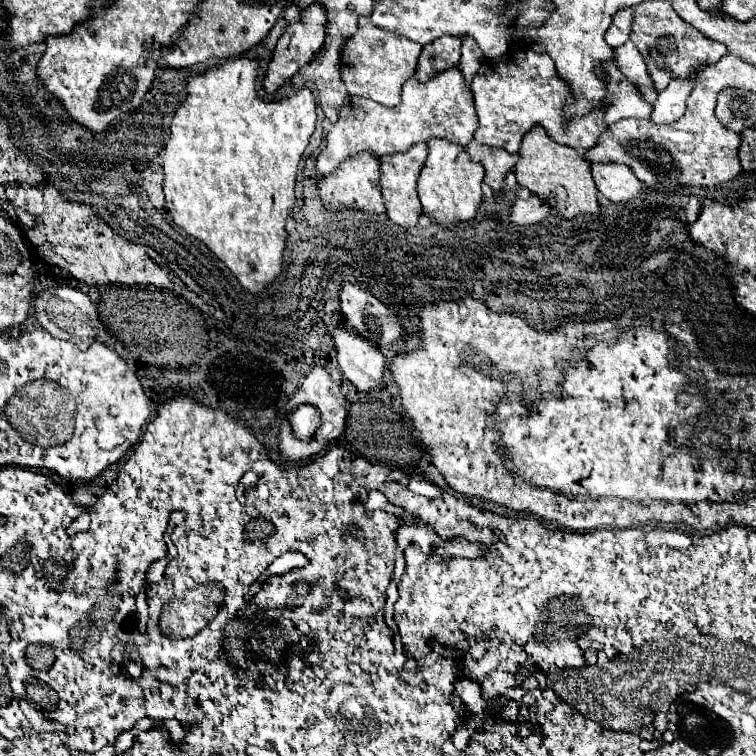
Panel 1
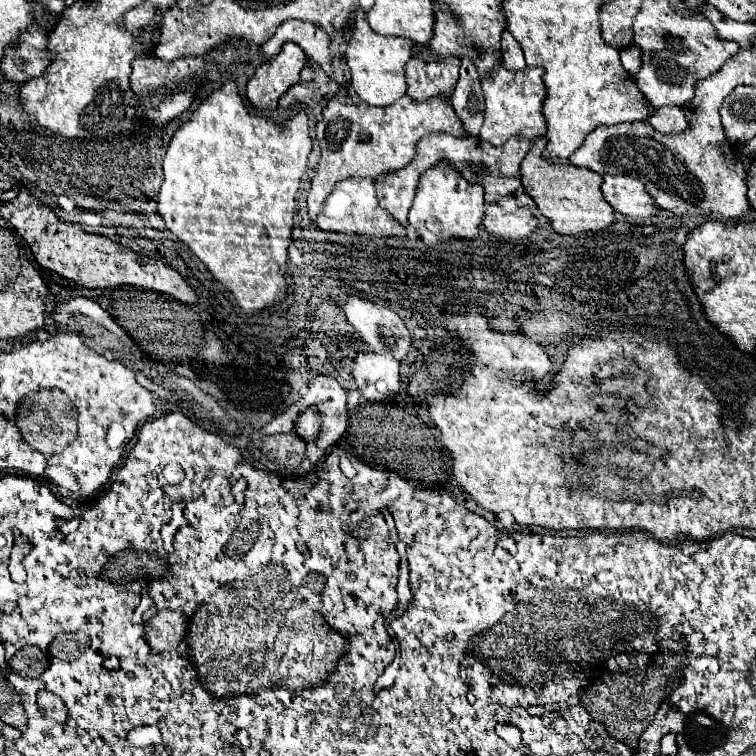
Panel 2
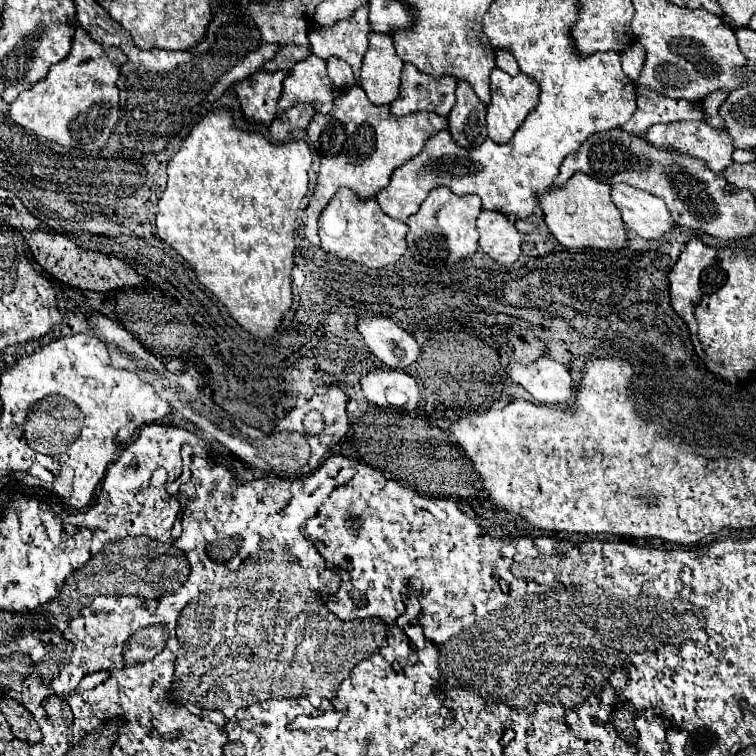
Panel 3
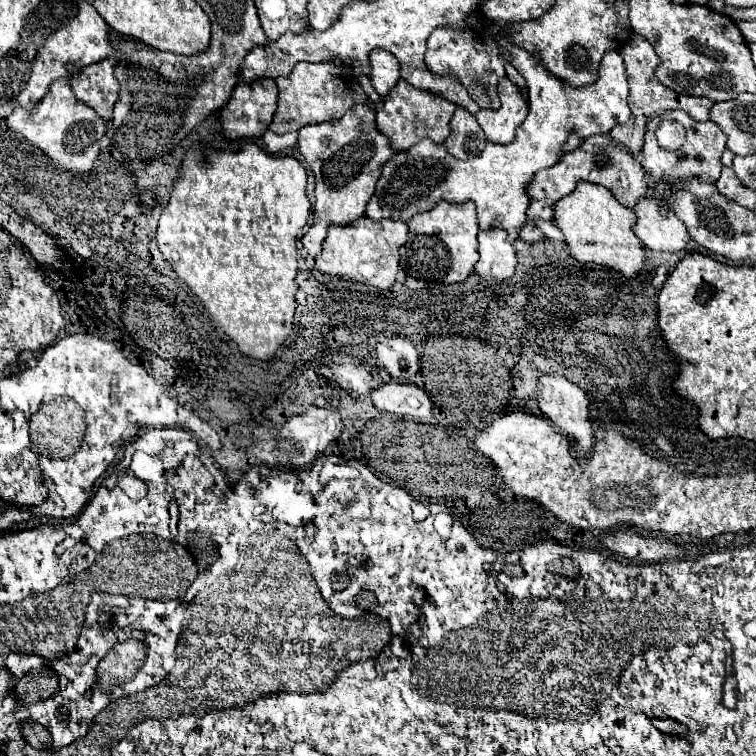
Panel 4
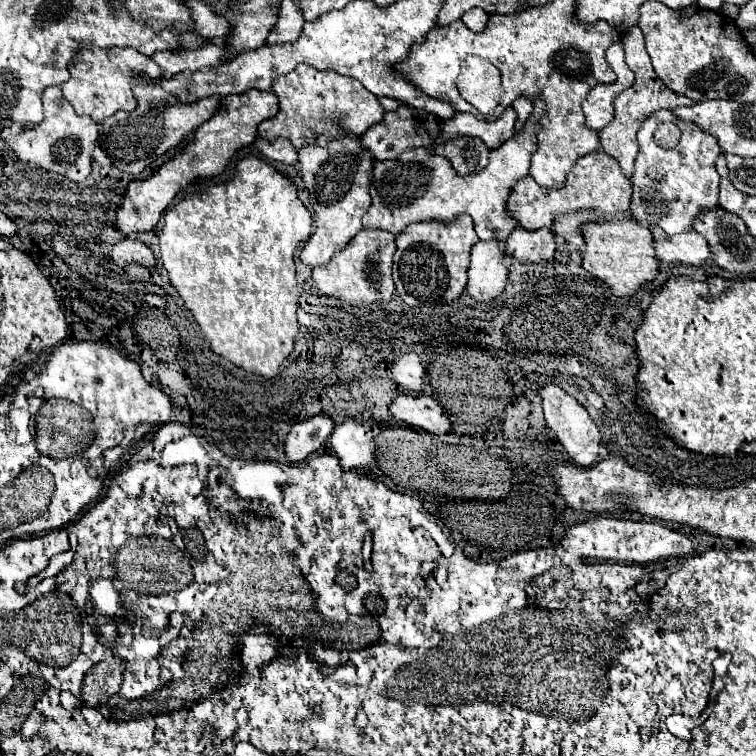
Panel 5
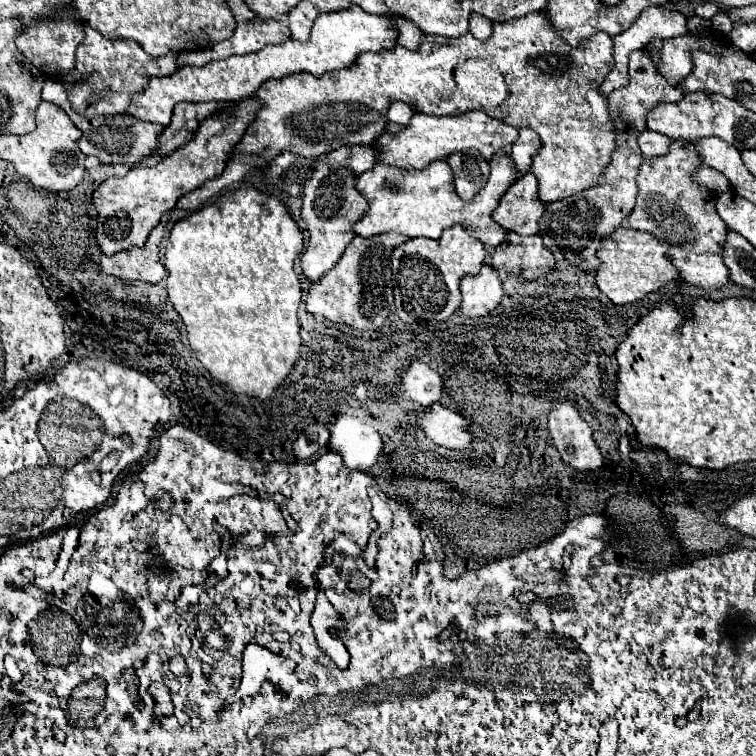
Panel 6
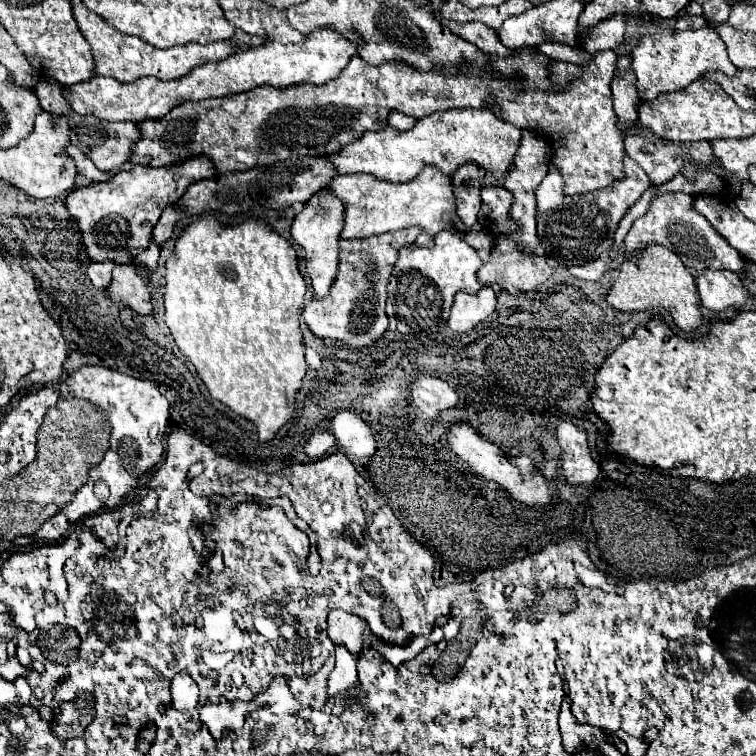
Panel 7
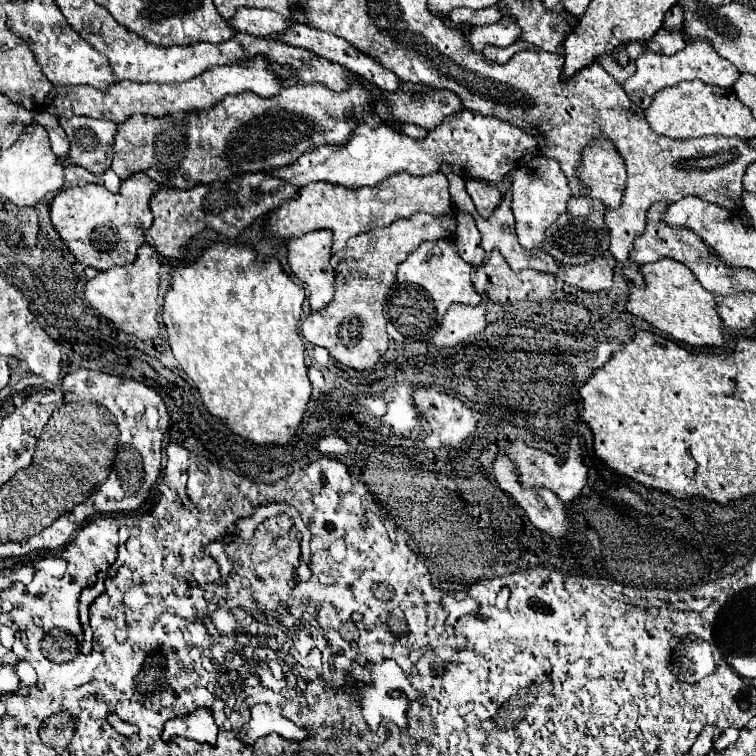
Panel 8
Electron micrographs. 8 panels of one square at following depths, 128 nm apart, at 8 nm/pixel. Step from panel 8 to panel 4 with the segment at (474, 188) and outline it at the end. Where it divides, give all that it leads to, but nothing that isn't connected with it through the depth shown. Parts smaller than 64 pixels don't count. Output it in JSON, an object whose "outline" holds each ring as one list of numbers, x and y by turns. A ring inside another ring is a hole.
{"outline":[[608,134,590,136,574,152,566,152,566,156,556,164,556,168,536,172,536,178,528,188,528,194,530,194,528,218,540,216,544,220,552,220,554,202,560,200,562,196,570,194,576,188,578,180,606,186,628,208,632,208,636,204,636,200,642,194,646,194,646,190,648,190,648,182,646,182,648,172,642,168,640,160,634,154,630,154,620,142,614,142,614,138]]}

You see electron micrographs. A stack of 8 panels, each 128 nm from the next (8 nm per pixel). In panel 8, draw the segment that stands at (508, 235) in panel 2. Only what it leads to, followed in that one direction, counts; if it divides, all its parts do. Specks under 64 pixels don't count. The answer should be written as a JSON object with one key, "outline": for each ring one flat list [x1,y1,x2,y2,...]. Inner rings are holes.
{"outline":[[452,304,444,316,440,330,434,334,432,344,436,346,456,346,464,342,464,336,472,336,486,326,486,304,478,306]]}

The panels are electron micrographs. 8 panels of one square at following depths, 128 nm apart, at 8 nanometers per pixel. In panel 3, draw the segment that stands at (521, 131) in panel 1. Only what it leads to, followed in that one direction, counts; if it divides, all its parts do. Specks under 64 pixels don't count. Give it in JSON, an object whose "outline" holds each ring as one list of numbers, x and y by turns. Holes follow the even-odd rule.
{"outline":[[500,68,492,70,492,100,488,106,488,114,486,114,486,128,488,128,488,138,494,140,496,144,506,144,512,134,516,132,516,128,524,122,524,118,536,108,538,104,538,96,540,96,540,86,538,82,528,76,528,74,518,74,518,76,508,76,506,72,502,72]]}

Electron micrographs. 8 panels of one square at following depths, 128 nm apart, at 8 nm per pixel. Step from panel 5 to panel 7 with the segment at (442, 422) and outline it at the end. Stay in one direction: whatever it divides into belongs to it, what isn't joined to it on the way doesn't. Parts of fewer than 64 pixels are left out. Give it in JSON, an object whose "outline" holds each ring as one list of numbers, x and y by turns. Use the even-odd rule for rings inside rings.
{"outline":[[466,420,452,422,452,426,448,428,448,446,450,446,450,450,456,456,460,456,464,462,468,462,470,468,474,468,476,474,480,474,482,478,494,480,500,486,504,486,512,494,514,500,518,500,522,504,528,504,528,506,546,506,550,502,548,484,542,478,542,474,536,470,536,466,534,466,530,456,506,458,504,452,496,444,484,440]]}

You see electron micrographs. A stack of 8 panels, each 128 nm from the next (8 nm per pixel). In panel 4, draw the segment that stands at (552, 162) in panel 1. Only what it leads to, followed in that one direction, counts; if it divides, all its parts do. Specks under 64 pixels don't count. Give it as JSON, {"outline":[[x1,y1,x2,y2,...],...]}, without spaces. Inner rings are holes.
{"outline":[[578,182,570,196,564,196,554,204,554,224,564,234,566,246,578,262,604,264,622,272,626,278,634,278,642,270,644,244,632,232,634,212,622,206,604,186]]}

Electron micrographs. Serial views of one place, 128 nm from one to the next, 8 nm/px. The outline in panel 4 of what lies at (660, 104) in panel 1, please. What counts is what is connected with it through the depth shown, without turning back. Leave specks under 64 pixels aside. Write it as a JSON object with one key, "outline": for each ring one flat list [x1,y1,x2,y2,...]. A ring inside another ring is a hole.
{"outline":[[668,112,668,114,656,116,654,120,650,120,650,124,646,128,646,140,644,140,644,148,642,148,642,158,644,158,642,166,646,168,646,172,652,174,648,186,654,186,656,182,674,182,674,180,688,178,688,176,698,176,702,180,716,182,720,176,720,170,722,170,720,156,726,150,726,140,728,140,726,134,712,120,696,122,682,112],[666,118,672,118,686,128,686,142,682,144,680,150,664,150,656,140,656,130,658,130,660,122]]}

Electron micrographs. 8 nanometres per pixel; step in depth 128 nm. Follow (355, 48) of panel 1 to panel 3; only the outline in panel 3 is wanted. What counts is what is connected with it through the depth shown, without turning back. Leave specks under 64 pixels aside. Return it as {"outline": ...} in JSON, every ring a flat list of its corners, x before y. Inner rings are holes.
{"outline":[[368,34,368,50,362,58,360,86,372,104,392,104,400,92,400,70,404,62,396,54,388,34]]}

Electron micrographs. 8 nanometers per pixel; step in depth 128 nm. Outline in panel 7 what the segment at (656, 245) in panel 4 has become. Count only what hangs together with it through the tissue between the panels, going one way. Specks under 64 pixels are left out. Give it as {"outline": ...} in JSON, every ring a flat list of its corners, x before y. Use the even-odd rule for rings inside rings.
{"outline":[[706,268,700,272,694,272,698,296,702,300,702,306,722,312,726,308,738,310,746,302,750,302,750,294,746,292,742,280,730,272,730,270,714,270]]}

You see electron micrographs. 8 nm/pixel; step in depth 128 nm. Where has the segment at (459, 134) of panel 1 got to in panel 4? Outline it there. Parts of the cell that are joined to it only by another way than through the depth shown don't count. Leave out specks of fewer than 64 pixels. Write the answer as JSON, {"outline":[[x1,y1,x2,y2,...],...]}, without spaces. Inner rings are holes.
{"outline":[[370,100,354,104,342,118,320,124,306,124,298,130,298,148,316,176,316,204,314,222,304,234,302,244,312,258,318,256,322,240,326,238,326,226,350,224,366,212,366,204,376,190,382,166,398,154,392,148,392,140,376,126,376,108]]}

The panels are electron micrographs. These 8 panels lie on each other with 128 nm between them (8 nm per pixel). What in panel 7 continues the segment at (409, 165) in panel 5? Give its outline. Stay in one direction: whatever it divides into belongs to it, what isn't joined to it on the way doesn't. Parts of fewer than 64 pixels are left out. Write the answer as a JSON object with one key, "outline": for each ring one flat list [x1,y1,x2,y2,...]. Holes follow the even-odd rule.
{"outline":[[426,166,414,180,410,182,386,182,382,178,370,174,342,174,334,178,328,188,344,200,344,230,340,238,368,238,374,234,384,234,400,228,418,226,430,236,436,236,440,230,448,230,462,240,466,240,472,248,490,250,494,244,494,236,486,232,480,222,466,228,466,224,458,218,452,194,452,182,446,174,442,174,436,166]]}

